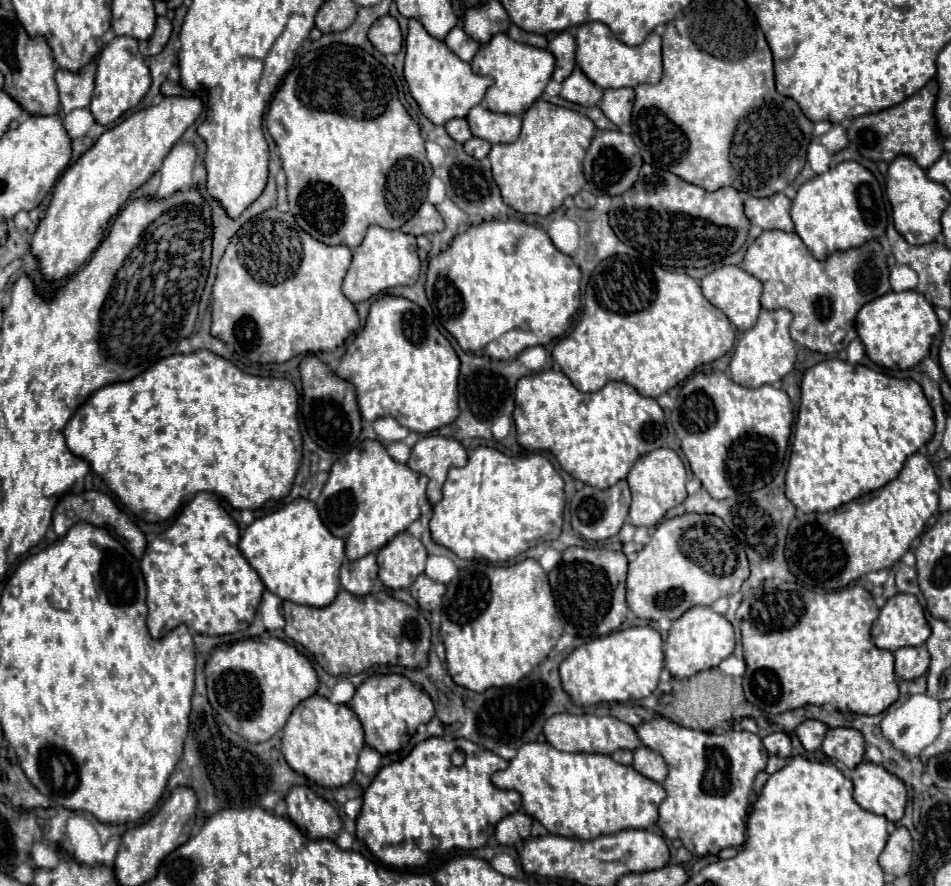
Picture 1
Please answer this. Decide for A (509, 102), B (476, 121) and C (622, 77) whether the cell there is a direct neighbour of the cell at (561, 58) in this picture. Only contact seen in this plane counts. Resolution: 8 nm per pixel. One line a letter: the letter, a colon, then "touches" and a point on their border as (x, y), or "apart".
A: touches (554, 61)
B: apart
C: touches (575, 49)

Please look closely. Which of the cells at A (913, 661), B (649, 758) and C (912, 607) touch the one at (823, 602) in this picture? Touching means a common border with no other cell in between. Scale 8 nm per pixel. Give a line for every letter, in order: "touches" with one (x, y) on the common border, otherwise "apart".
A: touches (894, 666)
B: apart
C: touches (873, 639)

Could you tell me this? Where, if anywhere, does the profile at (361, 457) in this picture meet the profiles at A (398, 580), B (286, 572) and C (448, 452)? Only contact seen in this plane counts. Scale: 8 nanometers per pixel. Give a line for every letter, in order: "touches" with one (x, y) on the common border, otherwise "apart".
A: touches (391, 539)
B: touches (329, 530)
C: touches (421, 474)

